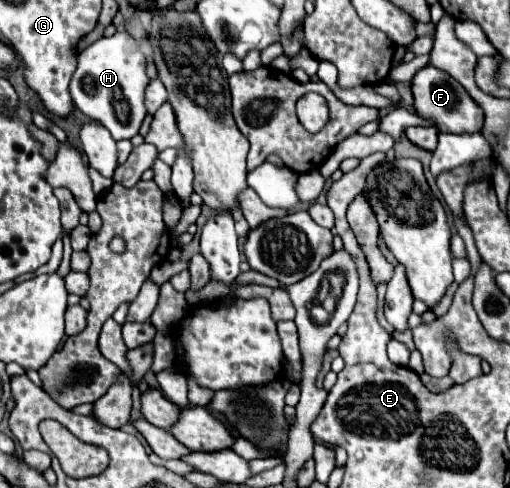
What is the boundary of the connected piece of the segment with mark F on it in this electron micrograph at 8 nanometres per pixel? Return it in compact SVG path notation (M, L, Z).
M424 67L412 77L412 95L414 95L414 107L420 117L430 117L436 121L438 131L444 133L474 133L480 131L484 125L484 111L478 109L478 105L470 99L466 89L458 85L450 75L442 73L434 67Z

